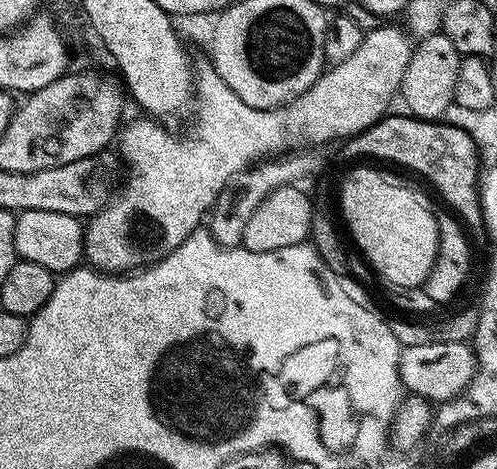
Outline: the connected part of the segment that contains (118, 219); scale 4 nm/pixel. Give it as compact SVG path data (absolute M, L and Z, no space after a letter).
M401 26L376 27L365 32L352 57L345 58L334 66L327 66L322 76L308 90L285 107L265 111L244 105L244 101L240 101L240 97L236 97L236 93L224 85L213 66L205 65L202 68L199 66L196 71L196 114L187 135L173 135L169 126L149 117L141 117L135 123L127 122L120 135L120 159L125 166L127 163L131 167L130 176L127 179L125 176L116 194L97 215L89 216L84 227L85 262L103 273L133 273L159 263L168 257L168 253L184 245L193 231L203 226L219 193L229 179L236 177L236 173L253 167L264 159L289 152L297 148L294 147L297 143L302 146L299 148L306 149L309 143L330 143L333 139L345 141L377 123L391 110L390 102L401 92L404 69L408 69L414 43Z

